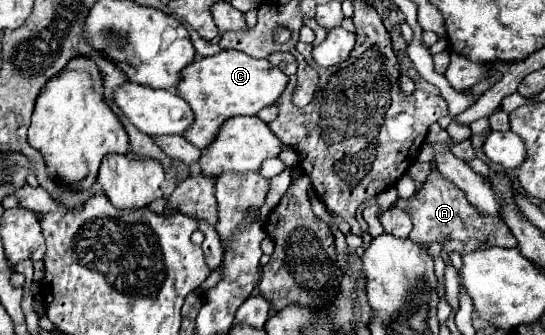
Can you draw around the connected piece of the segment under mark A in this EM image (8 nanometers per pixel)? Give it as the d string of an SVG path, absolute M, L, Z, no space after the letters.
M432 164L432 170L422 184L422 188L412 196L412 198L398 198L394 208L402 208L410 218L412 218L412 232L410 238L420 242L420 244L432 244L440 242L444 252L458 252L458 254L468 254L474 252L476 248L492 248L492 246L502 246L502 248L516 248L516 238L512 236L510 228L506 228L502 218L488 218L476 212L456 184L450 180L444 180L440 172L436 172L436 164Z

